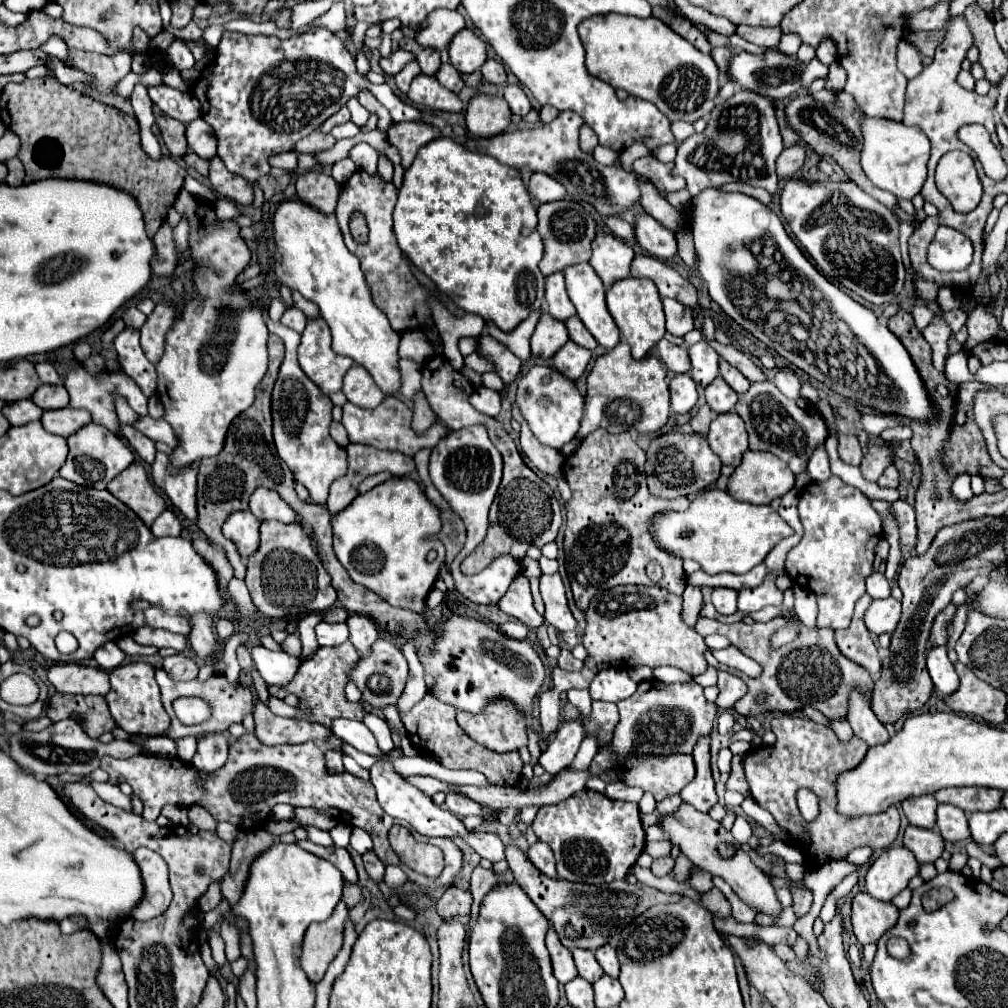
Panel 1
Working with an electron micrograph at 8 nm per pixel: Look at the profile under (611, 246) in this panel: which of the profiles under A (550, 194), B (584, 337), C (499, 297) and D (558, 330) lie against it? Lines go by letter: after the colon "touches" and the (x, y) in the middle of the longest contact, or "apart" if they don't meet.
A: apart
B: apart
C: apart
D: apart

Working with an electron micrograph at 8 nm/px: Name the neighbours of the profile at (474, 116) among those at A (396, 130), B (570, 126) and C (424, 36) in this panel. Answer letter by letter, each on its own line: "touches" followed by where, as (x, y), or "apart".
A: apart
B: touches (492, 135)
C: apart

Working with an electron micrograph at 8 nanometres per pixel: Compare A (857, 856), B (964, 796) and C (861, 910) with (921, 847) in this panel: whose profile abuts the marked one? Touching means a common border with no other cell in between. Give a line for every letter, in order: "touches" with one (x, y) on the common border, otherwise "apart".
A: apart
B: apart
C: apart

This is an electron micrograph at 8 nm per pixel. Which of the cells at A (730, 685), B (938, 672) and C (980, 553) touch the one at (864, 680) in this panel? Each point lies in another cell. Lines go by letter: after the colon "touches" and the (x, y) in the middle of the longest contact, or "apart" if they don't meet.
A: touches (741, 679)
B: apart
C: touches (871, 688)

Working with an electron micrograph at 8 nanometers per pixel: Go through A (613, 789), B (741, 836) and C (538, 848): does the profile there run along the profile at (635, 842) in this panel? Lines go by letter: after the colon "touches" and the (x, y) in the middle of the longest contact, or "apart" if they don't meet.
A: touches (619, 799)
B: apart
C: touches (553, 855)

